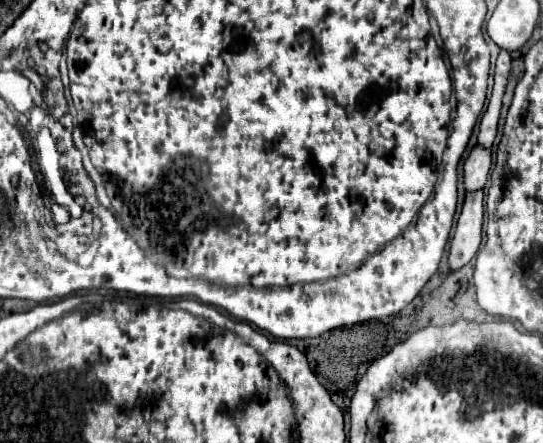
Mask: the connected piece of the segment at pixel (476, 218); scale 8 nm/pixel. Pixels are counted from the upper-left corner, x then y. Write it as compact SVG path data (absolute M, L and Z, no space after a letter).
M471 191L465 197L457 229L451 241L449 265L451 269L459 269L467 265L481 245L481 223L483 223L483 191Z

